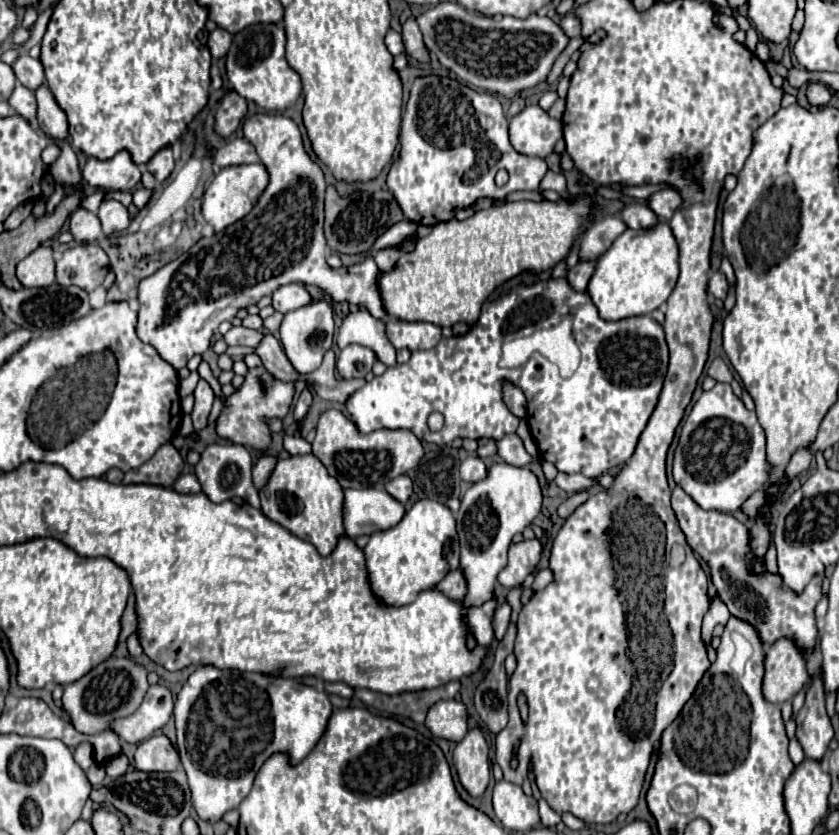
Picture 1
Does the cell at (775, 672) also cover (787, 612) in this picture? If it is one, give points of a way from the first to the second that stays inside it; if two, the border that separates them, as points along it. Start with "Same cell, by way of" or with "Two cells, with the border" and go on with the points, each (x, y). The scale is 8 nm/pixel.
Two cells, with the border (766, 646), (772, 645), (776, 640), (786, 637), (790, 638), (790, 640), (793, 640), (802, 650), (804, 650), (804, 652), (808, 653)

